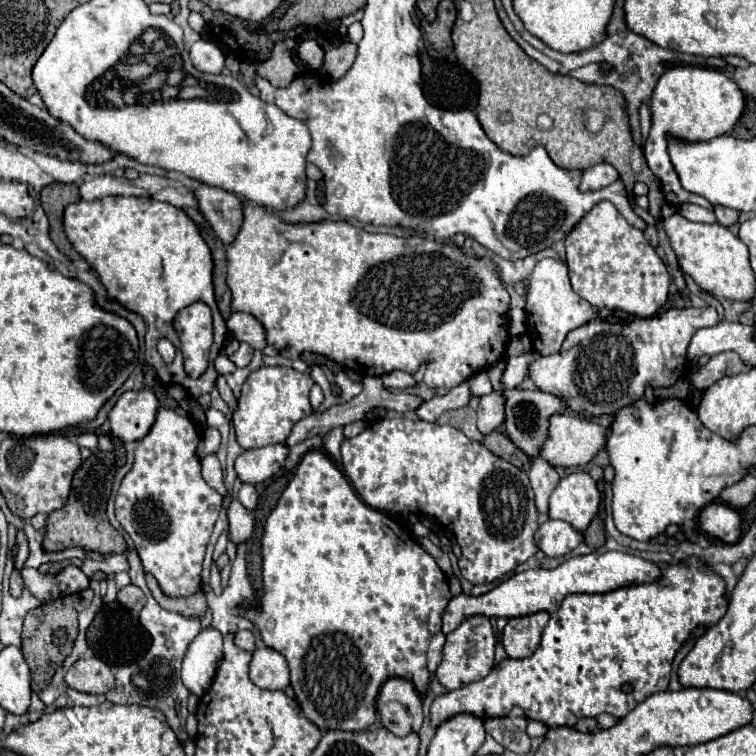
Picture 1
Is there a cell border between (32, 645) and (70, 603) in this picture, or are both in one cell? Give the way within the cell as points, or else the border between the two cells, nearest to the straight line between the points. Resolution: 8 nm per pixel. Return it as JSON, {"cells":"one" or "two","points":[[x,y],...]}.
{"cells":"one","points":[[49,622]]}

